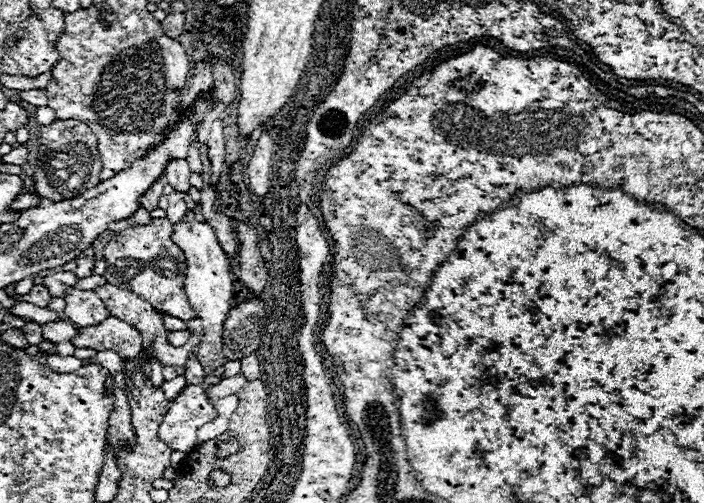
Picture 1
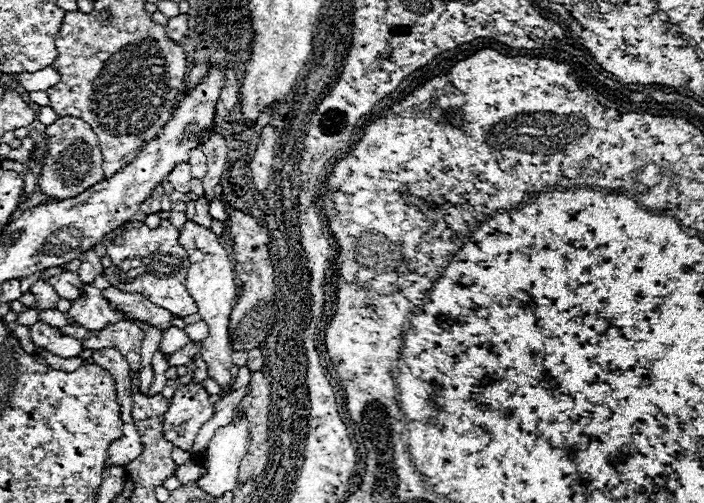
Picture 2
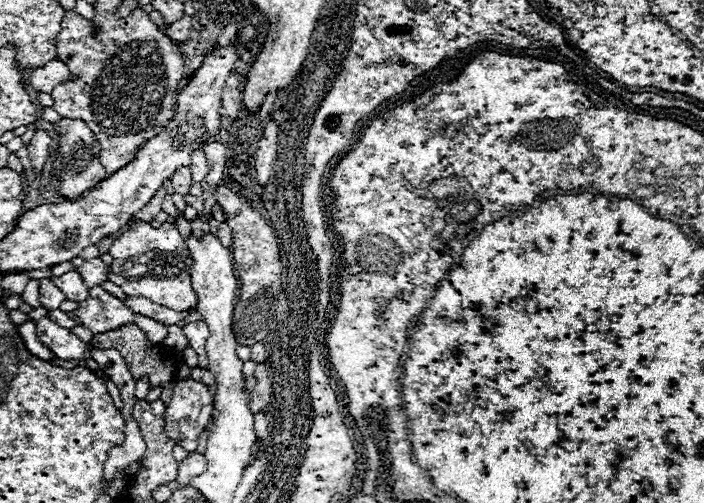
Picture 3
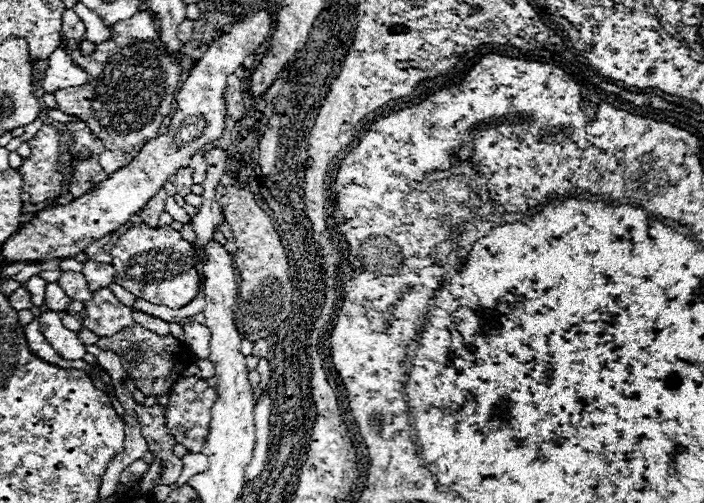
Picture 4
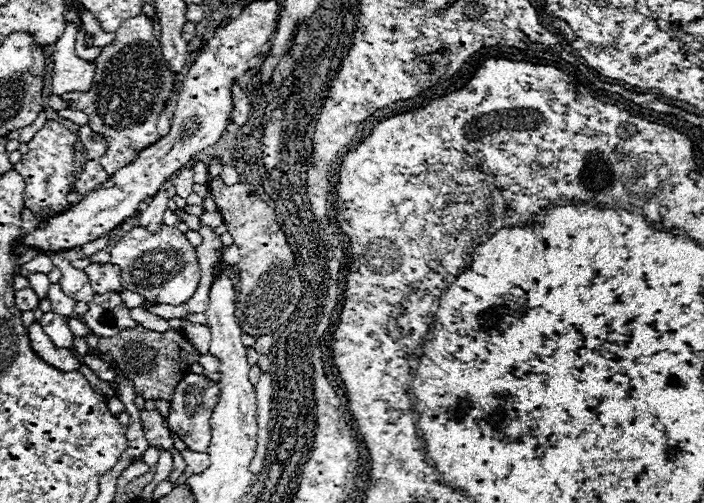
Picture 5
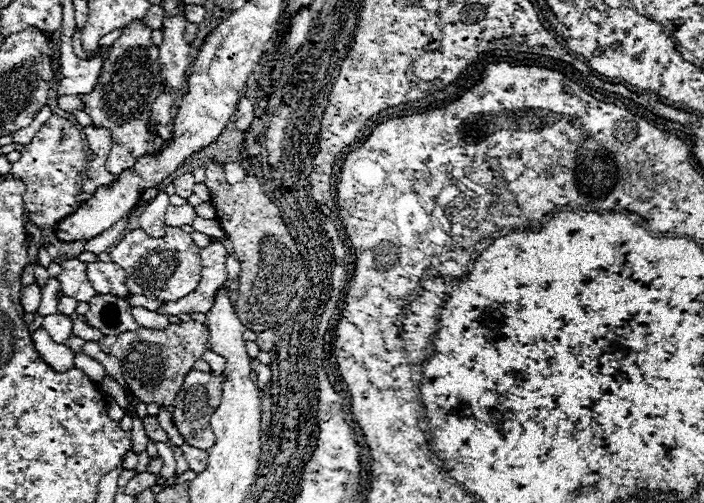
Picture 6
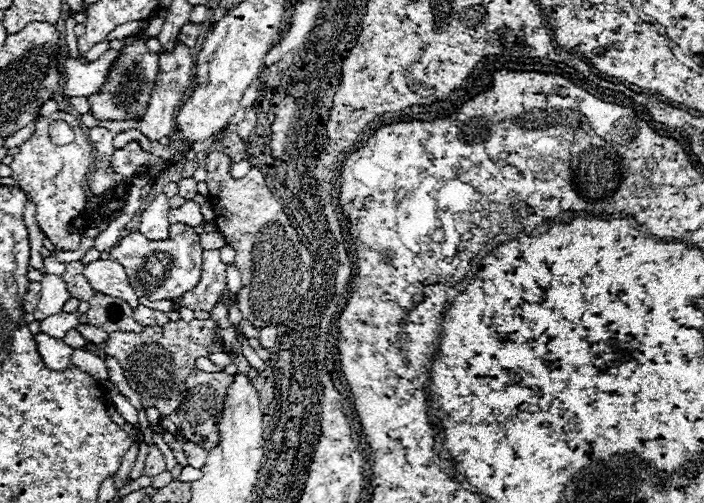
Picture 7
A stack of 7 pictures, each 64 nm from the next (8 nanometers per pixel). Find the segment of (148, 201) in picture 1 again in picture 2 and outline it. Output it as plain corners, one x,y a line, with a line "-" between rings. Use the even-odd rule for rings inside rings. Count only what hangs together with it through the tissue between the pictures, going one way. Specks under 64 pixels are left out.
158,186
158,188
152,192
152,196
150,196
146,202
140,204
140,210
142,210
144,214
156,214
156,212
160,212
160,198
162,198
162,196
164,196
164,188

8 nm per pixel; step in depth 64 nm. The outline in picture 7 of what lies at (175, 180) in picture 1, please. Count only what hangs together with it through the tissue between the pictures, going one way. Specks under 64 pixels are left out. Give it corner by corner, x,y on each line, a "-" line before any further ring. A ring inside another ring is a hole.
182,178
178,180
178,194
184,198
184,200
192,200
198,192
196,192
196,180
194,178

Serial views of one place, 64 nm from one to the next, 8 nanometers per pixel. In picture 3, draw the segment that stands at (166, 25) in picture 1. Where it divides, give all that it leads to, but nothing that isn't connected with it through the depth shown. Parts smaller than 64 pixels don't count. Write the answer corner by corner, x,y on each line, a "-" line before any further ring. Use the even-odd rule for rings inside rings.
182,16
178,22
174,22
172,26
166,28
166,32
168,32
168,34
172,36
172,40
176,40
176,42
188,40
190,30
192,30
192,18
190,18
190,16

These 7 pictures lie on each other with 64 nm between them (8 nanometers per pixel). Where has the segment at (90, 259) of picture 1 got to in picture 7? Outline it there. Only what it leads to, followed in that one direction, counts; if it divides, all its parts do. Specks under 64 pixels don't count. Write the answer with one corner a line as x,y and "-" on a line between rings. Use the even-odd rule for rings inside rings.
94,260
94,262
86,264
84,276
86,276
86,280
90,280
90,286
96,292
122,298
132,308
138,306
138,296
130,286
128,274
122,268
122,264
118,264
116,260

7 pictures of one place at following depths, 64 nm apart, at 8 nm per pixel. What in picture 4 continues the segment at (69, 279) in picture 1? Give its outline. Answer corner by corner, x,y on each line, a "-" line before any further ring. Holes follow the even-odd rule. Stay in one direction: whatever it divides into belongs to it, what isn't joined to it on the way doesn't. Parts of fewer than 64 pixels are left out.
66,270
66,272
62,272
58,284
60,284
62,290
66,292
66,296
70,296
72,300
86,302
86,300
90,300
90,296
92,296
92,290
88,288
88,282
86,282
86,278
82,276
82,272

